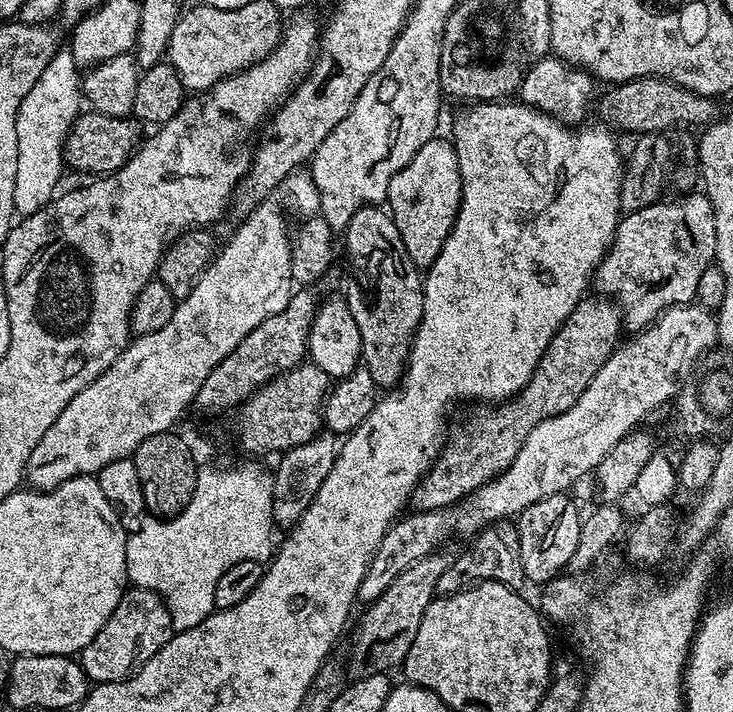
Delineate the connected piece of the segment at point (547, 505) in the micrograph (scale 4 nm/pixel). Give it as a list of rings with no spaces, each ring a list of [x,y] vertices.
[[[571,495],[547,496],[525,512],[521,512],[515,521],[518,542],[520,543],[520,561],[525,581],[532,580],[537,586],[543,586],[549,580],[555,580],[571,565],[574,550],[578,550],[578,538],[582,523],[582,512],[576,509]]]

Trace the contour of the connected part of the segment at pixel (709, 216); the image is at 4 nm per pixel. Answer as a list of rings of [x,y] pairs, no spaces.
[[[697,194],[677,204],[657,202],[642,210],[627,213],[621,219],[604,260],[596,267],[594,288],[599,295],[616,301],[624,316],[624,332],[635,334],[649,328],[667,308],[677,304],[690,304],[696,300],[698,281],[702,273],[713,267],[716,259],[716,231],[714,210],[707,196]]]

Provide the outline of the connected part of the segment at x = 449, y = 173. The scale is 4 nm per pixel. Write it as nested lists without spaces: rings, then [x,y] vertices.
[[[433,138],[425,142],[422,150],[410,158],[401,172],[390,180],[386,201],[387,211],[402,234],[406,254],[417,268],[427,269],[433,264],[450,234],[462,202],[464,179],[460,173],[456,145],[451,139]]]

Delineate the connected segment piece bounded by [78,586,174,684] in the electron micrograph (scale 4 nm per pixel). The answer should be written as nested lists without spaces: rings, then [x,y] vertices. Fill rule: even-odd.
[[[132,586],[125,591],[118,606],[114,606],[114,614],[110,614],[106,626],[102,626],[79,652],[78,659],[89,681],[113,684],[125,680],[151,656],[158,654],[173,635],[170,610],[164,605],[164,599],[156,592]]]

